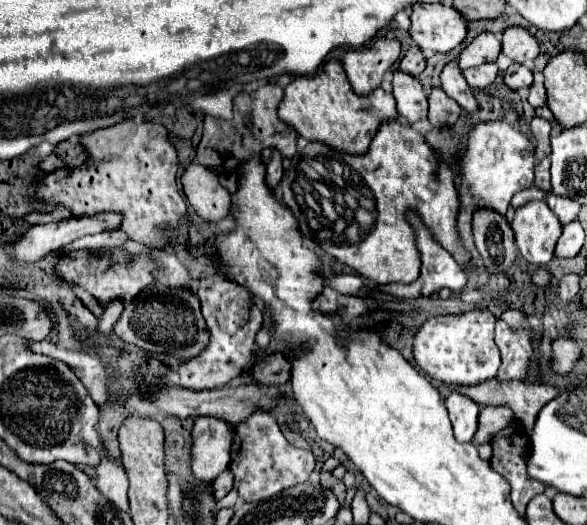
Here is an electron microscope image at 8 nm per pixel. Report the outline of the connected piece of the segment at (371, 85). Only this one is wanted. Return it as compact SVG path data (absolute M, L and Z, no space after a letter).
M379 39L363 51L347 51L343 55L343 69L351 81L357 95L369 95L375 91L385 71L397 63L401 57L401 47L397 39Z

